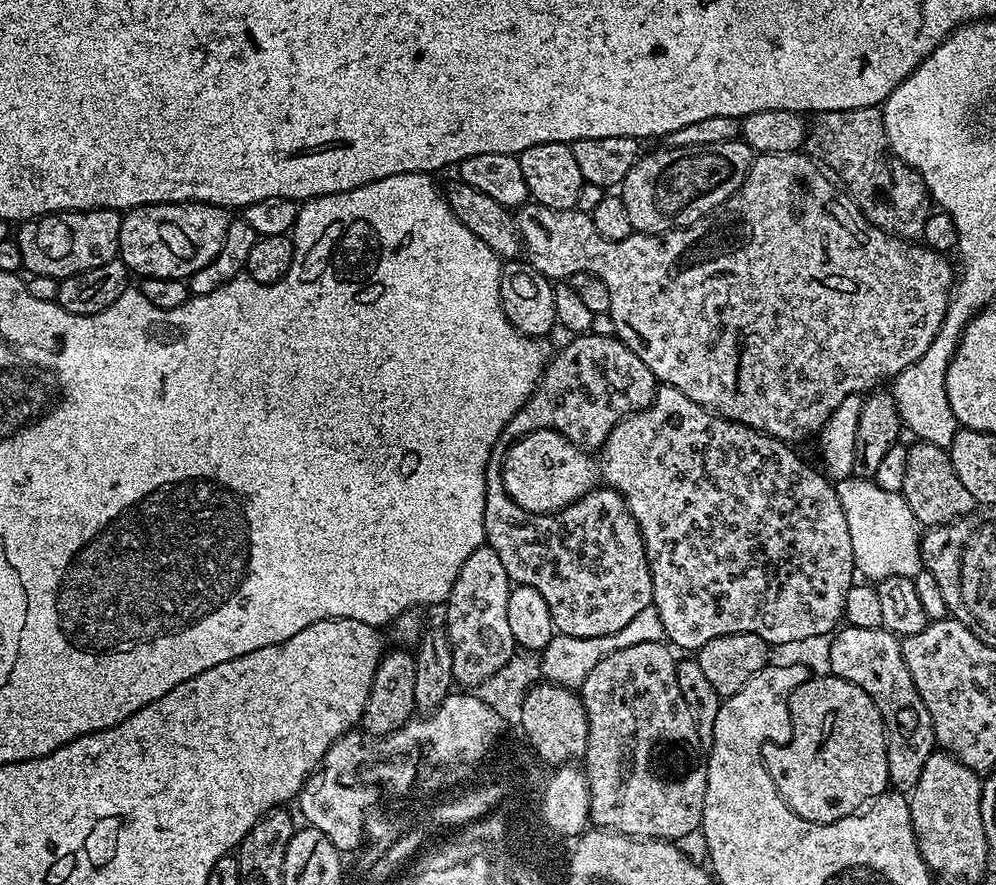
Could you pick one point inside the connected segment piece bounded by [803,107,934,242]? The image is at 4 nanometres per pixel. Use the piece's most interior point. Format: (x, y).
(853, 144)

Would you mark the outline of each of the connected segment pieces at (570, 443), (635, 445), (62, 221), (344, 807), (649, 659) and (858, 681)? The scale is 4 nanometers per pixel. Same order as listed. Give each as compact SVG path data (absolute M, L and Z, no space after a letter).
M549 428L527 432L520 440L512 443L504 455L506 494L514 503L522 506L524 512L561 512L592 491L592 456L591 451L581 448L577 441L566 439L561 432Z
M660 386L657 387L652 404L641 412L632 412L625 420L620 420L618 426L614 426L609 434L603 448L599 449L600 461L596 468L604 479L601 481L624 497L630 514L640 527L652 579L652 607L658 610L658 618L662 618L665 637L677 649L680 647L698 650L714 638L743 632L758 634L758 638L762 638L769 646L796 644L799 640L812 640L815 636L827 637L835 633L838 625L845 619L846 594L852 589L854 577L857 575L846 517L839 505L833 481L823 471L815 472L806 461L799 460L792 448L795 447L789 446L785 441L765 436L763 432L750 426L709 412L698 402L686 398L682 390Z
M95 208L85 212L52 212L48 216L37 216L19 225L20 233L14 236L18 250L22 250L23 271L33 276L52 276L65 280L94 266L106 266L106 262L117 259L120 254L121 213L115 208Z
M353 730L347 736L337 738L326 750L323 762L309 776L298 797L300 812L304 815L303 823L307 827L322 830L322 834L326 834L326 838L330 838L330 842L334 842L334 846L341 854L354 851L360 843L364 844L366 840L365 828L360 824L360 808L364 808L364 796L372 796L372 788L356 788L356 784L352 784L352 752L350 750L352 748L368 748L368 744L364 744L364 735L363 731Z
M638 642L638 646L614 650L579 686L578 695L588 715L588 745L582 767L590 786L590 820L597 829L645 840L680 842L683 836L695 833L702 822L708 766L694 730L694 718L690 718L690 706L678 690L678 660L671 651L664 642Z
M844 626L831 640L827 671L846 682L854 682L854 686L870 694L874 706L878 706L878 714L882 714L884 732L888 735L886 770L889 785L905 794L911 793L912 788L918 786L918 777L922 774L922 766L926 766L926 758L937 751L938 745L930 710L926 710L926 702L922 702L922 694L918 694L918 686L914 686L914 678L910 678L910 670L902 658L901 637L887 632L882 626Z

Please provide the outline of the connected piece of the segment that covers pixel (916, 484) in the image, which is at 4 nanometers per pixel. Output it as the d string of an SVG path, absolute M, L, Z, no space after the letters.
M915 441L912 444L908 448L901 493L917 522L925 529L936 528L939 524L952 524L959 516L969 516L971 512L977 511L974 494L962 486L962 478L958 478L954 470L951 455L932 443Z

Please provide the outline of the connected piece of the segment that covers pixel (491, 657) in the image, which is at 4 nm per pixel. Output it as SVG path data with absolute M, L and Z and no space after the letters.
M487 544L474 550L445 601L444 629L451 644L451 670L453 681L464 688L474 688L485 678L498 672L516 652L516 643L507 621L507 603L512 589L506 568L498 554Z

